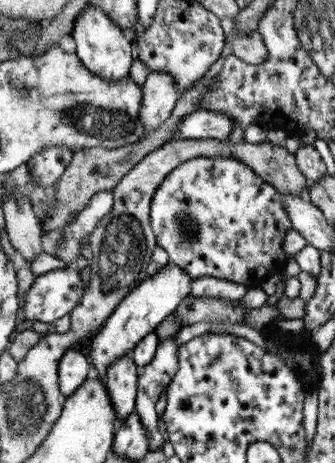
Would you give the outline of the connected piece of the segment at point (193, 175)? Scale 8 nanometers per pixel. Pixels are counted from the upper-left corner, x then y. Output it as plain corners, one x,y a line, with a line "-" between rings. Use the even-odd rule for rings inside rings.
197,156
192,159
184,160
179,163
172,171
162,180
162,183
154,192
154,197
151,201
150,223
152,231
154,232
156,243
158,247
162,247
169,255
169,261
180,267
185,275
188,275
190,280
201,279
202,277
214,277
215,279
224,279
225,281
232,281
245,285
249,289
256,289
256,287
263,287
273,272
282,274
284,276
286,261
292,255
286,254
282,243
286,233
292,229
292,222
288,218
288,212
284,208
284,200
282,194
271,184
268,183
260,174
256,174
252,168
246,166
244,162
236,160
236,158
228,156

